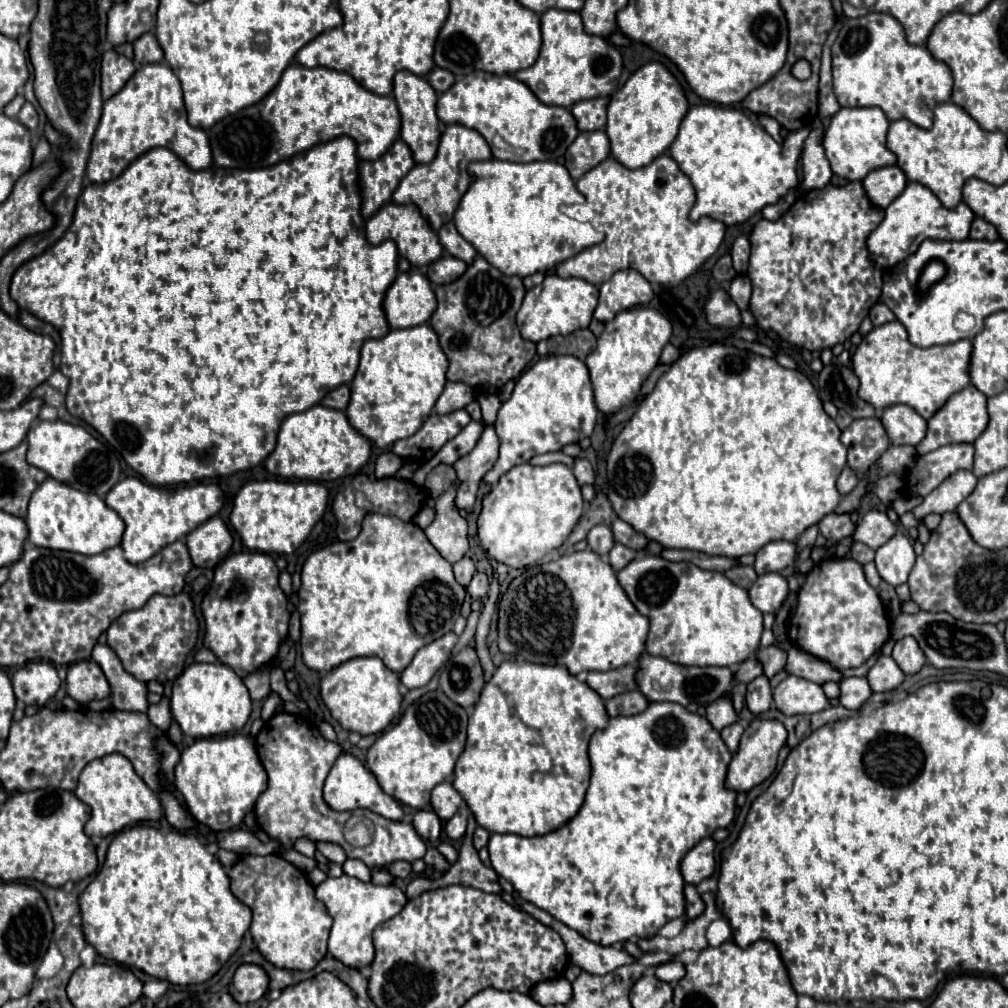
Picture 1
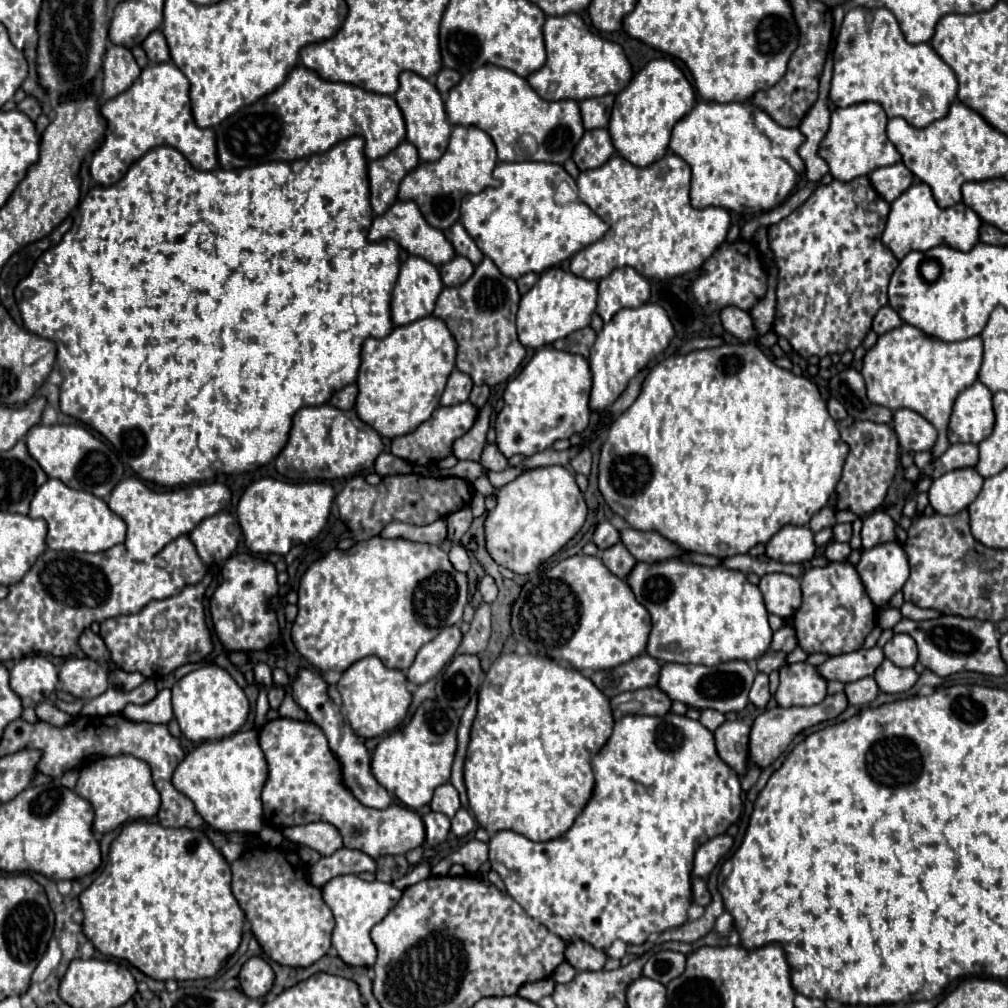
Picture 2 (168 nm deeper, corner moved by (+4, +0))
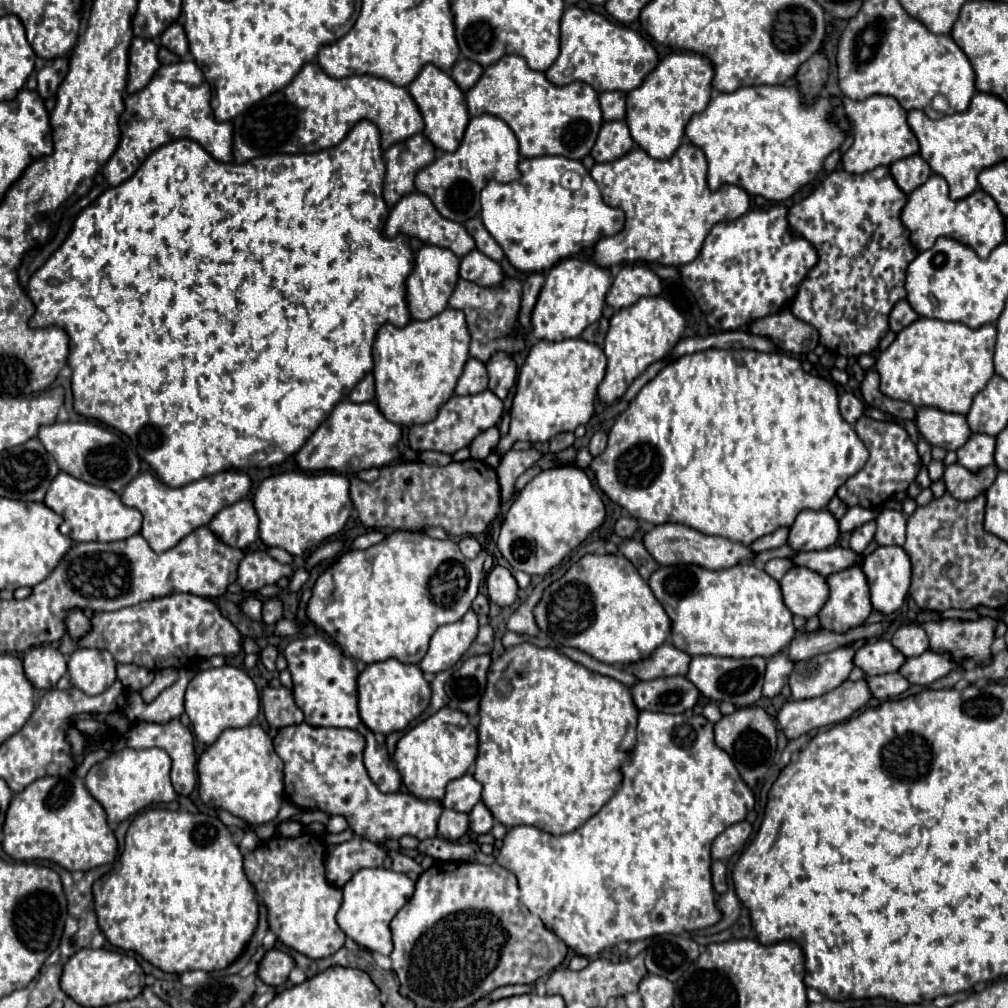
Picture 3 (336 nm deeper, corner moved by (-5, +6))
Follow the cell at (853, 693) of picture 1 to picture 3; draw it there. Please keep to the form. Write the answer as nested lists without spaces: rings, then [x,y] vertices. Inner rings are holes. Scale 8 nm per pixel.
[[[899,672],[883,674],[883,676],[869,676],[867,682],[869,682],[869,688],[871,688],[873,696],[879,698],[879,700],[899,696],[909,688],[909,682]]]

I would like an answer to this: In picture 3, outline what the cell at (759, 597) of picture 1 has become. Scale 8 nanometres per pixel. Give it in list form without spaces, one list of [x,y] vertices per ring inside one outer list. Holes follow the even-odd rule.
[[[791,568],[779,584],[785,606],[797,616],[817,616],[829,598],[829,584],[825,584],[825,576],[809,568]]]

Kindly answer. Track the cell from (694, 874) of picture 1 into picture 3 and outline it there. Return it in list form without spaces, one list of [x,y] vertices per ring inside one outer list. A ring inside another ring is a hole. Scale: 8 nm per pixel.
[[[747,820],[729,826],[713,842],[713,848],[711,848],[713,860],[727,860],[727,858],[731,858],[735,852],[739,852],[745,846],[745,842],[751,836],[751,832],[753,832],[753,828],[751,828],[751,824]]]

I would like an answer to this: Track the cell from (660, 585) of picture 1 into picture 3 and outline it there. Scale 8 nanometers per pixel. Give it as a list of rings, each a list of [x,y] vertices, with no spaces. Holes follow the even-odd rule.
[[[737,564],[725,570],[705,570],[701,566],[661,566],[649,578],[649,586],[655,598],[663,604],[665,612],[673,622],[671,644],[689,656],[711,654],[711,656],[729,656],[729,658],[753,658],[763,656],[771,658],[789,646],[797,630],[793,626],[793,614],[783,604],[781,588],[775,578],[765,570],[755,568],[753,564]]]

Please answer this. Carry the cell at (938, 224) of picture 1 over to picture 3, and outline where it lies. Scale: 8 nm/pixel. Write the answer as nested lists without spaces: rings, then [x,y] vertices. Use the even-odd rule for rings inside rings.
[[[933,174],[925,184],[909,194],[909,202],[903,208],[901,220],[911,232],[911,242],[919,250],[929,250],[937,238],[947,236],[971,246],[981,258],[987,258],[989,252],[1005,240],[1005,216],[999,212],[997,202],[981,188],[955,202],[949,198],[947,180],[939,174]]]

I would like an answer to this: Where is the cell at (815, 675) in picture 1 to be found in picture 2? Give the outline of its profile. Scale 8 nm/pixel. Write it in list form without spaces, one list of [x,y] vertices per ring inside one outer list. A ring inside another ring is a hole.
[[[876,646],[872,650],[858,650],[852,654],[832,656],[824,664],[816,666],[816,670],[826,682],[838,680],[838,682],[846,684],[846,682],[860,680],[864,676],[872,676],[874,670],[880,666],[880,662],[884,659],[882,648]]]

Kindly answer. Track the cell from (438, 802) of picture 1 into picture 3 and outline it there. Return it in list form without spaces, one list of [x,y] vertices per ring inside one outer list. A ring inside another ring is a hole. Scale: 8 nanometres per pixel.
[[[465,774],[447,786],[443,806],[469,814],[473,806],[481,800],[481,788],[481,782],[477,782],[471,774]]]

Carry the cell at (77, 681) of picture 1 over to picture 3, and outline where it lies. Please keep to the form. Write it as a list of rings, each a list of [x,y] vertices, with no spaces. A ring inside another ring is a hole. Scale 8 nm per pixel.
[[[77,648],[69,658],[69,680],[89,696],[105,692],[115,682],[115,660],[105,650]]]

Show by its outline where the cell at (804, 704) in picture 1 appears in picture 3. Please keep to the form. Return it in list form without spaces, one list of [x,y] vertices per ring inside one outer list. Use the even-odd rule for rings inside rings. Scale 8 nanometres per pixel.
[[[853,644],[827,654],[819,654],[805,662],[795,662],[795,670],[789,676],[793,698],[817,698],[843,684],[855,666],[853,656],[857,648],[859,644]]]

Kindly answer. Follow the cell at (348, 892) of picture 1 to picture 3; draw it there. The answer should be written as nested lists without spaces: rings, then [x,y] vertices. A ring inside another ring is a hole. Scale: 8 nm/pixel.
[[[387,868],[359,870],[343,888],[343,904],[337,914],[337,924],[349,938],[359,942],[361,946],[369,948],[371,952],[389,956],[393,950],[389,924],[395,918],[395,914],[411,900],[413,892],[415,882],[403,872],[393,872]]]

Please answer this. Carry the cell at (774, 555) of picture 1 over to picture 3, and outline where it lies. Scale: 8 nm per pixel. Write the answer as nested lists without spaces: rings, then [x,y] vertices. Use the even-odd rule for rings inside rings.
[[[803,510],[789,532],[789,544],[799,552],[829,548],[837,538],[839,522],[829,510]]]

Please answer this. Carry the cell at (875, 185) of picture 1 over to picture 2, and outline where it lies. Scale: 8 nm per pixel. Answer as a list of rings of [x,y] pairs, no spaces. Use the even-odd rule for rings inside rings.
[[[898,162],[892,166],[876,168],[870,174],[870,182],[886,202],[894,202],[914,182],[914,174],[902,162]]]

